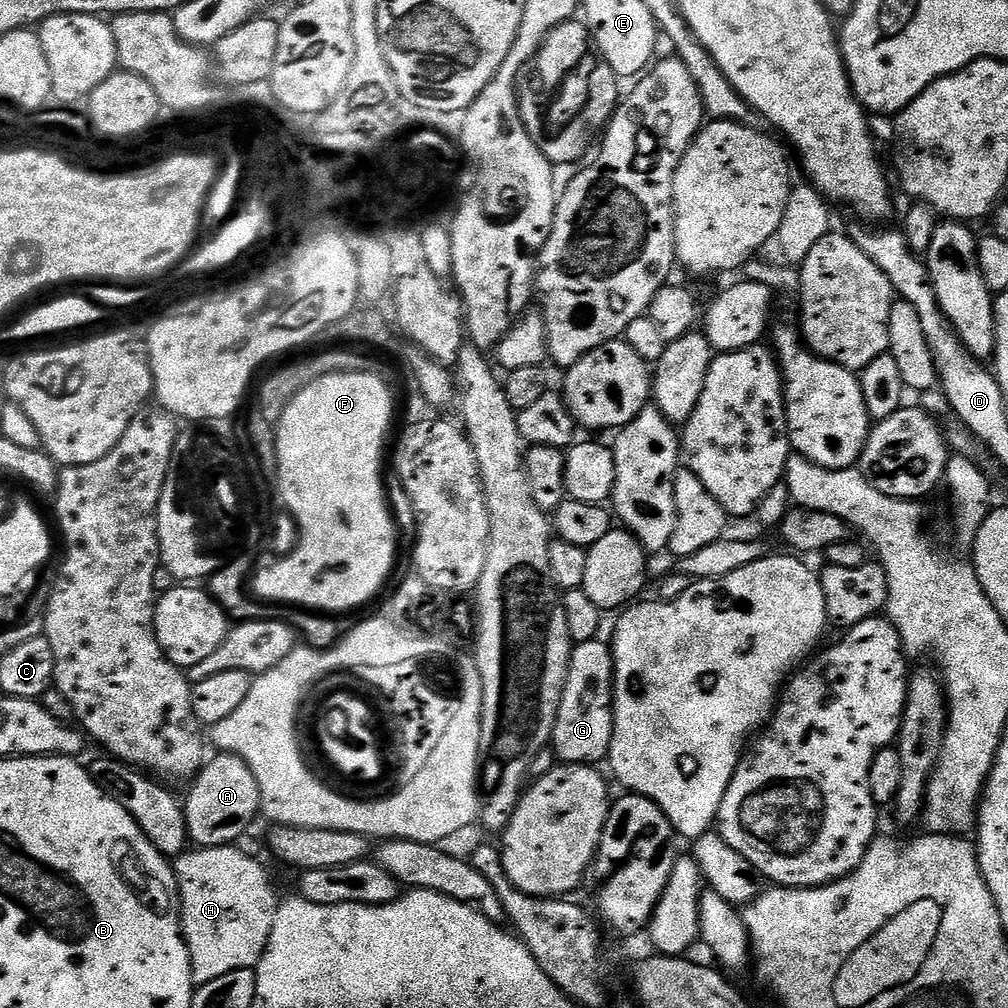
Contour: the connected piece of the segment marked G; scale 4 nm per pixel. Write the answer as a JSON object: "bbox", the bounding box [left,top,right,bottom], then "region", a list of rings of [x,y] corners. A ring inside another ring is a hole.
{"bbox":[550,639,614,765],"region":[[[603,639],[575,645],[568,660],[568,677],[554,722],[550,747],[557,761],[564,764],[599,765],[607,761],[614,734],[614,673],[612,649]],[[601,760],[601,762],[599,761]]]}

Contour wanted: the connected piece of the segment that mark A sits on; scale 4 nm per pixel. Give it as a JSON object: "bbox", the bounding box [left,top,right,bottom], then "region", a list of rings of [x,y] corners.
{"bbox":[183,754,261,848],"region":[[[216,754],[196,773],[191,781],[188,797],[183,797],[184,817],[188,827],[188,839],[196,848],[232,846],[252,824],[255,816],[261,815],[260,787],[254,770],[246,766],[241,756]]]}

